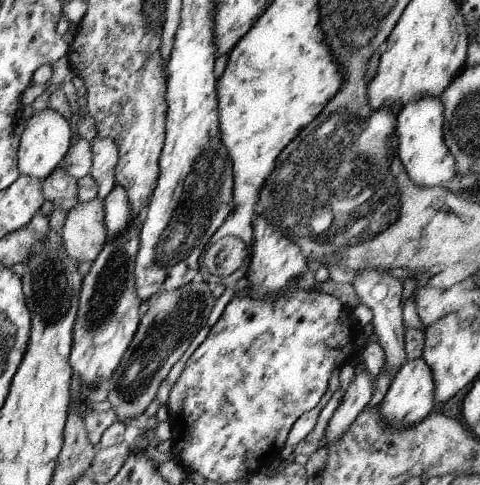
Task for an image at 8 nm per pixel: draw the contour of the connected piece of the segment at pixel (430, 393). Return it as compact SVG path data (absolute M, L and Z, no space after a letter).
M422 357L409 360L398 370L398 374L392 379L384 399L379 404L380 416L384 418L384 424L390 424L394 430L412 428L414 424L420 424L425 416L432 410L437 409L434 402L434 380L432 370L424 362Z

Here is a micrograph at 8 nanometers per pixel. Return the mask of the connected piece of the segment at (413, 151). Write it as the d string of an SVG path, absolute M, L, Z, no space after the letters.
M428 96L396 108L398 156L412 184L420 188L444 187L458 172L448 146L444 144L444 107L441 98Z

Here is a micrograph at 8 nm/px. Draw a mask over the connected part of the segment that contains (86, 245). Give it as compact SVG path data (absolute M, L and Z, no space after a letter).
M103 197L78 202L70 208L62 226L64 248L72 260L92 262L108 239Z

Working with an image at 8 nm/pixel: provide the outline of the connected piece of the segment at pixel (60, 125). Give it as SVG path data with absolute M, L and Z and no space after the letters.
M49 107L42 111L34 111L32 117L27 121L27 126L22 132L23 139L20 140L20 174L34 176L42 182L63 162L64 156L70 150L72 132L70 132L70 126L63 114Z

